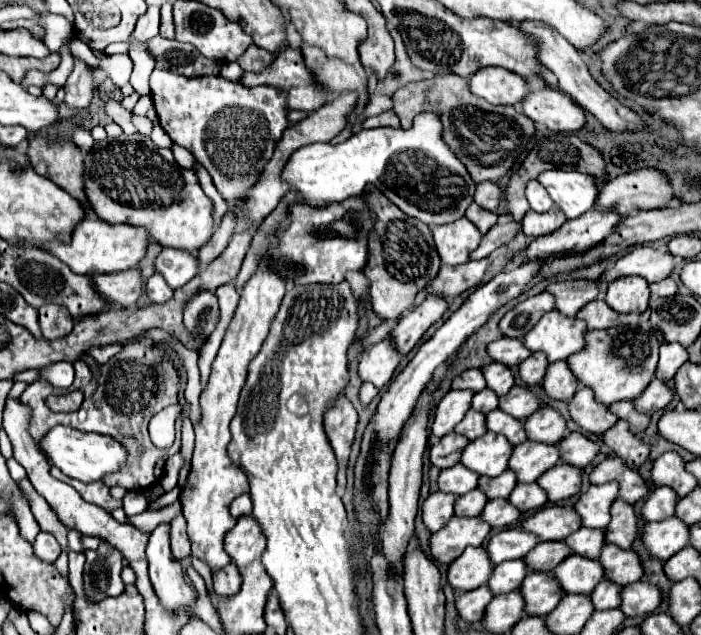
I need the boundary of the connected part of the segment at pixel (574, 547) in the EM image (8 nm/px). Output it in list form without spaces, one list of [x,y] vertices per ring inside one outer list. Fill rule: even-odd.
[[[580,528],[576,532],[572,532],[566,540],[566,544],[570,544],[570,550],[574,554],[580,554],[584,558],[596,560],[600,556],[600,550],[604,546],[604,530],[596,530],[596,528]]]

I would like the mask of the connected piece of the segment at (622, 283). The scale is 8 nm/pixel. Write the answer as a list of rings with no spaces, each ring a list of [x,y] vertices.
[[[624,276],[608,284],[606,304],[620,314],[630,314],[630,312],[642,314],[648,308],[648,296],[650,290],[646,280],[638,276]]]

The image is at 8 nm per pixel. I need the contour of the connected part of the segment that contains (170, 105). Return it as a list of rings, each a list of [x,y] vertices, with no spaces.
[[[158,68],[150,76],[150,88],[160,126],[172,142],[194,154],[228,204],[238,204],[250,192],[258,172],[270,162],[274,144],[290,126],[286,96],[270,86],[246,88],[222,76],[186,78]]]

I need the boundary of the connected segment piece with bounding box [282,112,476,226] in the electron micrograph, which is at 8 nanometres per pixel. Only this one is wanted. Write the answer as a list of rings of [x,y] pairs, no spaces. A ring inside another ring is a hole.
[[[422,112],[414,118],[412,128],[362,128],[352,134],[342,144],[308,144],[292,154],[288,160],[282,180],[296,188],[302,198],[298,202],[306,202],[310,206],[326,206],[332,202],[342,202],[352,196],[362,196],[366,190],[382,192],[390,202],[394,202],[404,214],[418,218],[428,226],[448,224],[464,216],[466,208],[472,204],[472,196],[476,192],[476,182],[466,172],[466,166],[454,156],[450,146],[442,140],[442,122],[432,112]]]

